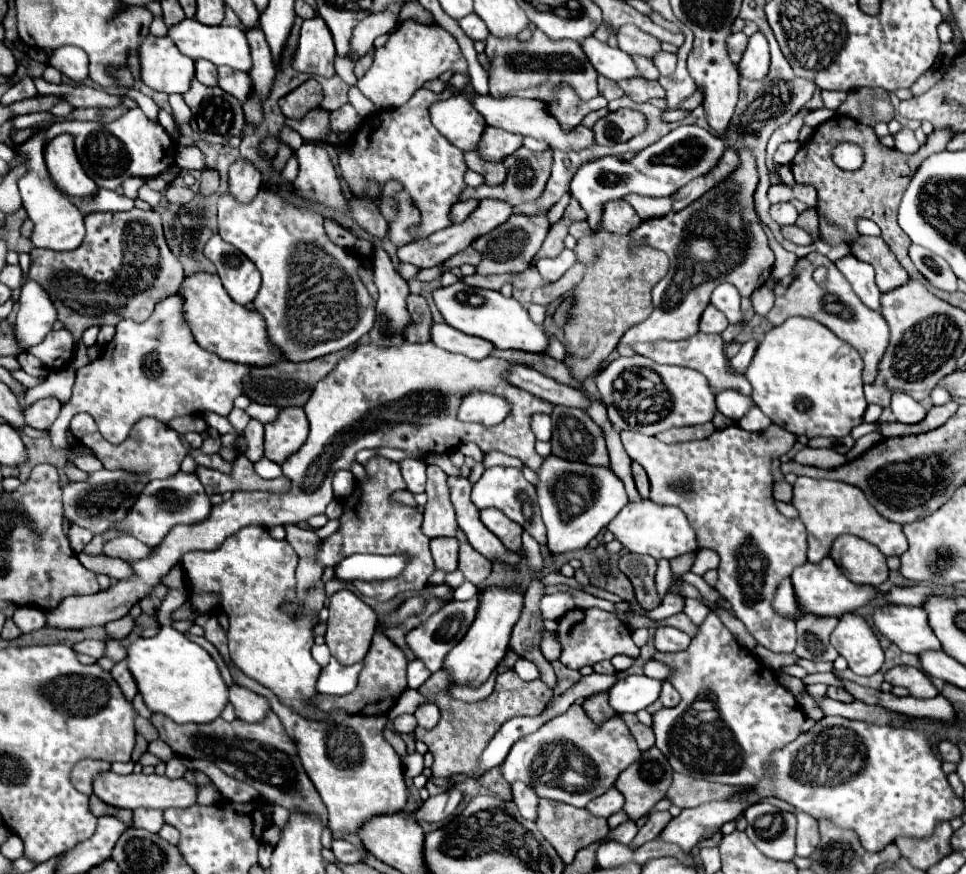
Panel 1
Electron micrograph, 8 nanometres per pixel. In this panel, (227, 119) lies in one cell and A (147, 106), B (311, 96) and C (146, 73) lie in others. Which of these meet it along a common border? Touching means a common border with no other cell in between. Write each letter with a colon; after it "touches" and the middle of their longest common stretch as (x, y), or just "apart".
A: apart
B: apart
C: touches (188, 87)

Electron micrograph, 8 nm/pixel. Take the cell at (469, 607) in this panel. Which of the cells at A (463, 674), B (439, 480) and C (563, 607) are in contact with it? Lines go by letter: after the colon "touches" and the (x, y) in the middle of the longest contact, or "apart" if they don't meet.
A: touches (466, 632)
B: apart
C: apart

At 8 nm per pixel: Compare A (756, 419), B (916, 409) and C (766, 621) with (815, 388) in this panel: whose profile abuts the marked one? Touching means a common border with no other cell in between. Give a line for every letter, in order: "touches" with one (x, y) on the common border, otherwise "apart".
A: touches (764, 413)
B: apart
C: touches (785, 428)

